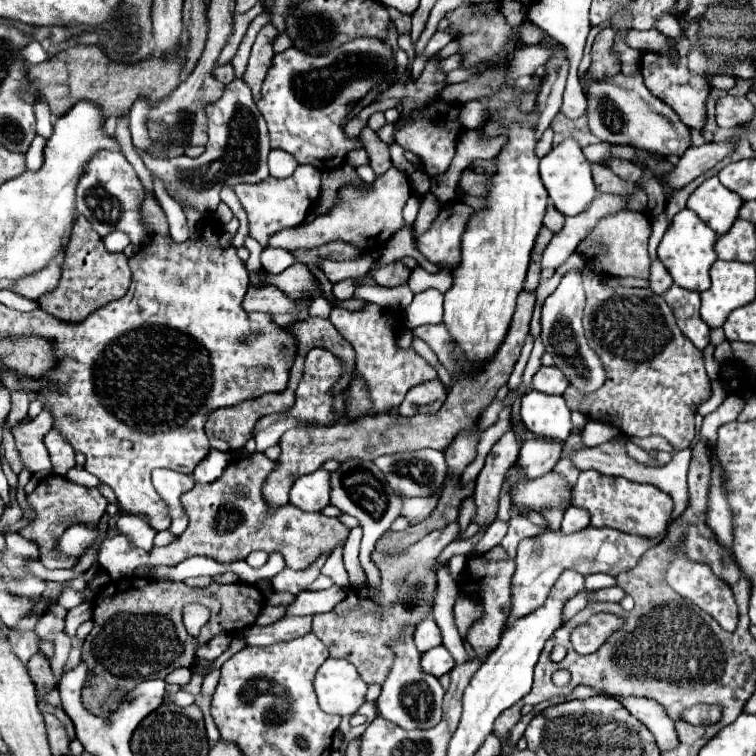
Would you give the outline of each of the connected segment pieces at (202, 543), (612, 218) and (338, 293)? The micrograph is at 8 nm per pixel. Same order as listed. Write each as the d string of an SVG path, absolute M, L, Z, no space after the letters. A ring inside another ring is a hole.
M262 452L254 456L242 456L232 460L226 466L226 472L214 484L196 484L192 490L180 496L182 508L188 514L188 528L184 534L176 536L168 546L154 546L150 552L142 552L140 548L130 548L124 536L106 538L98 552L98 562L104 570L108 570L112 580L120 580L132 576L138 566L144 564L166 564L176 566L190 556L208 556L220 564L232 564L238 560L246 560L252 550L264 552L282 552L286 566L292 570L308 568L322 552L332 552L338 542L348 538L348 528L338 518L326 518L322 514L302 512L292 504L286 504L274 512L270 512L262 500L260 486L274 468L274 460L266 458Z
M616 212L606 218L602 218L594 232L586 238L588 242L604 242L608 244L608 252L598 256L604 270L610 276L636 276L636 278L648 278L650 276L650 258L648 258L648 236L650 236L650 220L642 212Z
M364 277L349 278L333 284L332 293L338 300L346 300L352 298L352 294L356 289L356 283L359 283Z

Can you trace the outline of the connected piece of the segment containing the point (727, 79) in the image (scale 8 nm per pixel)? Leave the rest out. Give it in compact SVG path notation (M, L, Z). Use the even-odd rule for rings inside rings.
M712 74L708 76L708 84L712 88L720 88L720 90L728 90L734 86L734 78L732 76L726 76L726 74Z

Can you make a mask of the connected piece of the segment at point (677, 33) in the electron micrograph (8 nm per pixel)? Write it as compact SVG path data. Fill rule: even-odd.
M664 14L658 24L656 24L656 30L660 30L662 34L670 36L670 38L676 38L680 40L680 36L684 36L684 30L680 28L680 22L676 20L676 16L670 16L670 14Z

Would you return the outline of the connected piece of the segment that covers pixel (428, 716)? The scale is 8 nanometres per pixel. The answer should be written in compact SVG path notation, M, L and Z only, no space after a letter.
M406 628L400 644L394 648L394 652L396 652L394 666L390 670L390 676L382 684L382 694L376 700L378 712L386 720L394 720L394 724L402 726L404 730L432 728L432 726L438 724L438 720L442 720L442 696L444 696L444 688L440 686L438 678L434 678L430 674L424 674L418 668L420 652L414 648L412 634L414 634L414 630Z

